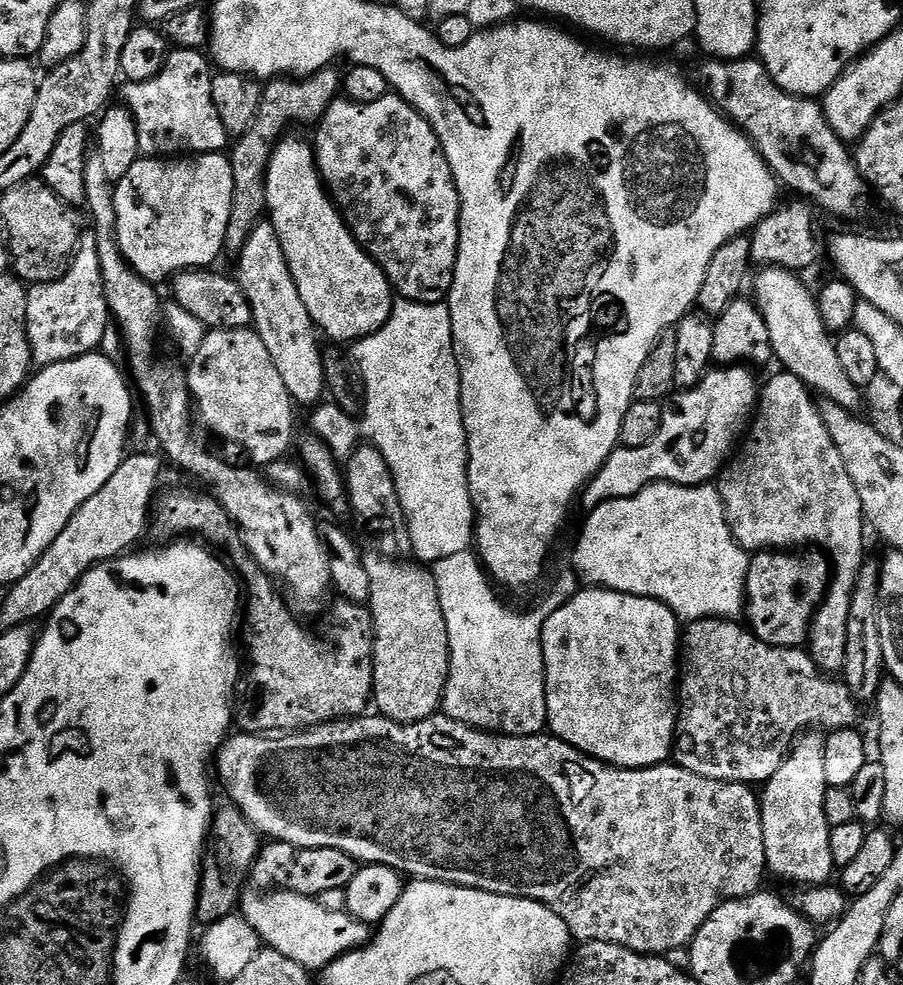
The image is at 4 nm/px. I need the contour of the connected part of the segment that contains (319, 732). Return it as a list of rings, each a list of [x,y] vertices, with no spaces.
[[[365,714],[357,716],[351,720],[334,720],[330,724],[323,724],[317,728],[310,728],[307,732],[294,732],[291,734],[237,734],[229,735],[224,741],[224,745],[214,756],[214,768],[218,773],[218,780],[224,783],[224,788],[228,791],[228,796],[232,799],[231,803],[242,810],[252,825],[255,826],[261,837],[271,838],[273,841],[281,840],[290,842],[294,846],[303,848],[337,848],[346,854],[350,854],[361,865],[381,864],[387,868],[395,868],[397,872],[408,878],[419,878],[421,880],[441,880],[443,884],[456,884],[460,888],[477,888],[490,894],[499,896],[520,896],[524,900],[536,900],[539,904],[546,905],[551,912],[558,914],[562,922],[566,922],[568,933],[571,934],[573,941],[587,942],[597,940],[598,942],[610,942],[623,948],[629,948],[635,952],[646,952],[649,954],[672,954],[675,948],[687,949],[692,940],[698,934],[698,930],[708,920],[718,906],[722,906],[731,900],[744,900],[747,896],[754,896],[761,891],[760,884],[768,872],[766,862],[766,846],[764,845],[764,835],[762,834],[762,814],[760,813],[760,796],[757,795],[749,785],[746,784],[723,784],[710,778],[702,778],[702,774],[690,774],[690,770],[681,768],[675,762],[665,762],[655,764],[653,768],[617,768],[614,764],[604,764],[596,760],[593,756],[588,756],[584,752],[579,752],[574,746],[570,746],[565,740],[558,740],[551,734],[541,734],[538,736],[505,736],[494,732],[485,732],[478,728],[471,728],[468,724],[458,722],[454,718],[437,714],[427,716],[424,720],[419,720],[413,724],[399,724],[397,720],[387,720],[379,714]]]

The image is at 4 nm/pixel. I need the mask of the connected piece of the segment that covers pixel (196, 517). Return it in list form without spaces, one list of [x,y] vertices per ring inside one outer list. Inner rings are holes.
[[[165,487],[152,502],[150,536],[160,540],[156,542],[175,542],[181,538],[199,538],[209,545],[217,544],[217,546],[212,545],[217,549],[236,547],[239,549],[241,547],[242,537],[236,523],[230,518],[230,514],[226,514],[226,510],[215,496],[207,491],[199,492],[196,488],[167,488]]]

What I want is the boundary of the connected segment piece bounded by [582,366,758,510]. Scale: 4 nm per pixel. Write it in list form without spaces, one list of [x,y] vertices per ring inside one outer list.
[[[720,366],[705,372],[704,377],[693,388],[677,391],[663,405],[662,426],[658,434],[654,434],[654,442],[646,442],[646,446],[637,448],[618,446],[608,455],[604,465],[589,480],[587,488],[583,489],[582,500],[584,496],[585,509],[594,509],[608,500],[630,498],[641,492],[643,488],[661,482],[695,488],[715,481],[725,465],[729,463],[738,441],[745,435],[756,411],[758,383],[756,384],[755,378],[747,372],[748,370],[744,366]]]

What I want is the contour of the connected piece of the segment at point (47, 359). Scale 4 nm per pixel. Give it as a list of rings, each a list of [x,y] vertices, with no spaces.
[[[81,235],[80,247],[68,266],[68,273],[62,278],[28,288],[26,322],[32,362],[37,369],[49,368],[58,362],[70,362],[87,352],[97,351],[103,345],[104,335],[110,327],[110,313],[95,235]]]

